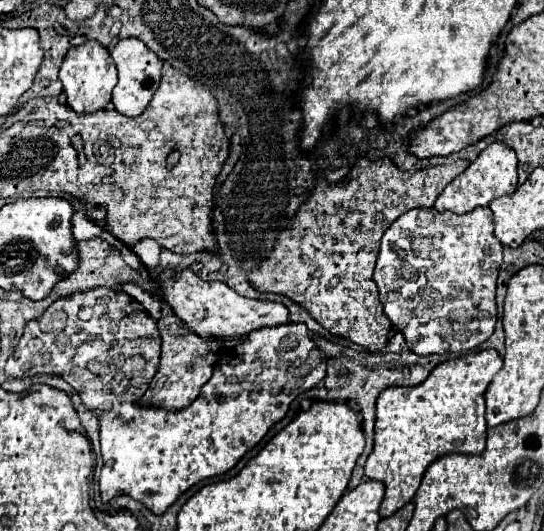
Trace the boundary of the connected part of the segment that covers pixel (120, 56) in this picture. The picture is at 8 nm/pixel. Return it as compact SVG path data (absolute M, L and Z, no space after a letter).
M125 38L117 42L117 46L111 52L111 58L119 70L119 82L113 90L113 106L119 114L135 118L143 114L143 110L149 106L149 100L153 98L155 90L159 88L161 82L161 66L163 62L153 54L141 40L137 38Z

